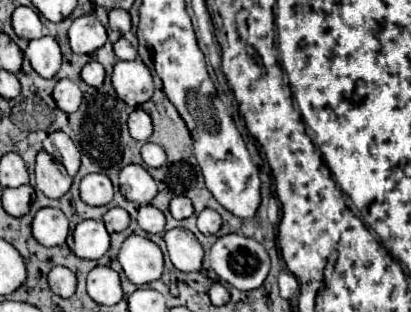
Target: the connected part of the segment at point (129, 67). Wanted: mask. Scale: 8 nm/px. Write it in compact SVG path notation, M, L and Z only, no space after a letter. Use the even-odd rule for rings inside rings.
M142 59L118 61L114 65L112 85L118 97L126 101L130 107L140 107L142 103L146 103L154 91L152 75L148 67L142 63Z

